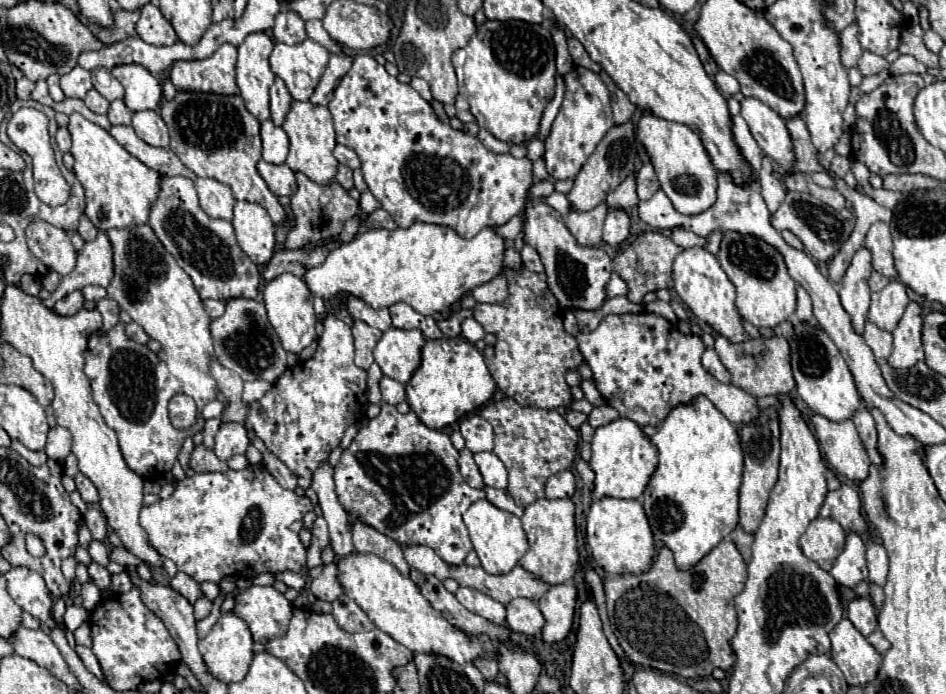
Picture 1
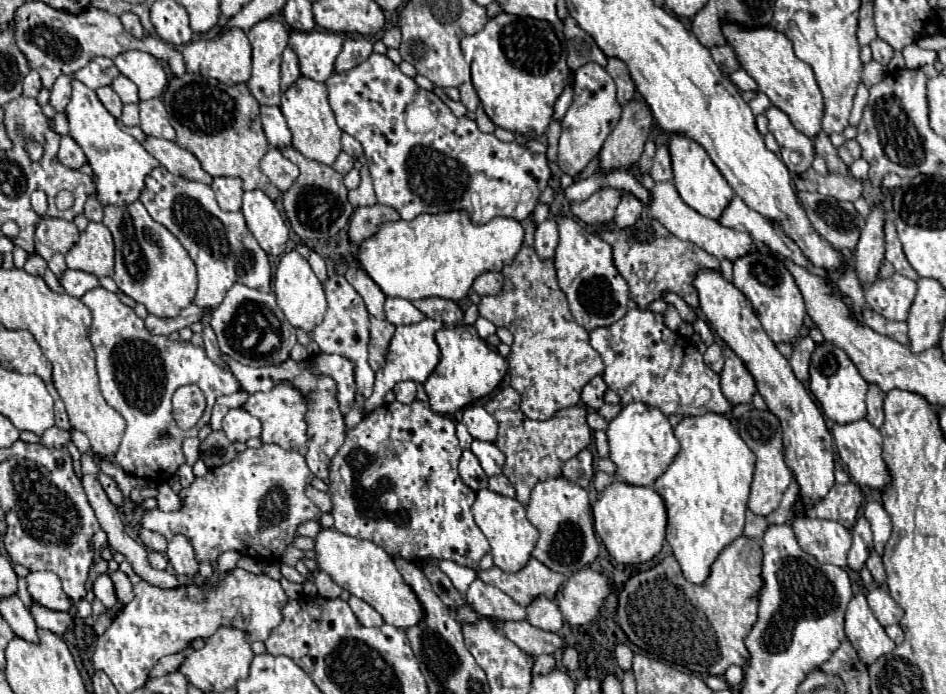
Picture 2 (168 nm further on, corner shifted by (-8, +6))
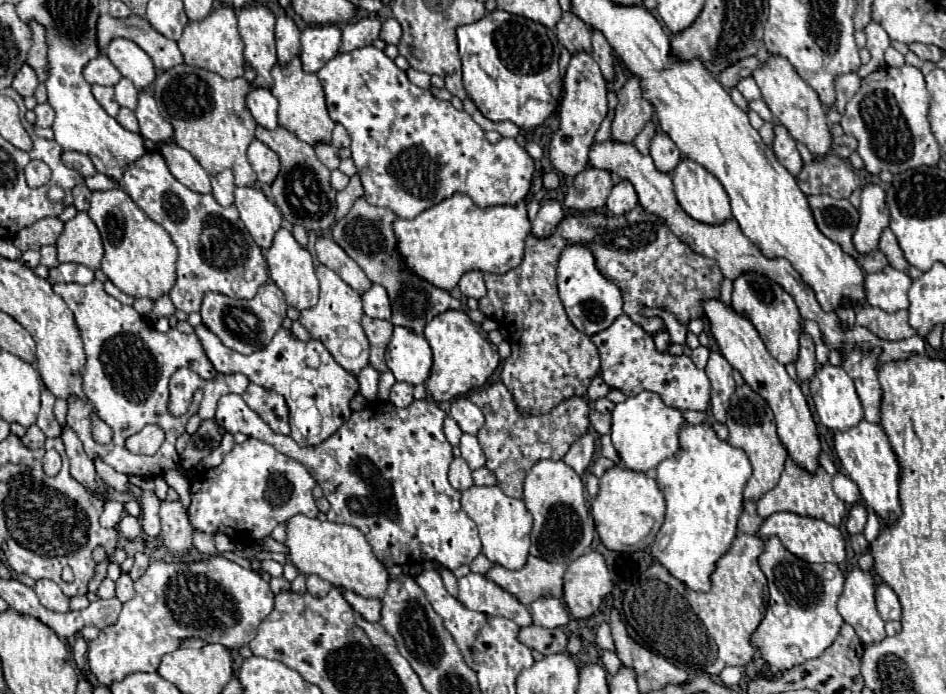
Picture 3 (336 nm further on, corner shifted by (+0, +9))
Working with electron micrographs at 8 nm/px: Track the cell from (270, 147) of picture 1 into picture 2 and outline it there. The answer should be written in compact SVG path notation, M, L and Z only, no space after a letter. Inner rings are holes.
M261 107L261 119L263 119L263 129L271 147L285 149L291 145L291 131L279 107Z

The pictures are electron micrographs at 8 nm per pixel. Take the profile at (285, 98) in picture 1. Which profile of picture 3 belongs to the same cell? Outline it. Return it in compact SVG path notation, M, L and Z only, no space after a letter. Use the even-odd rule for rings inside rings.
M279 16L277 18L275 38L277 38L277 60L279 60L279 64L287 64L291 58L295 58L301 52L299 36L301 36L301 32L299 32L299 28L291 16Z

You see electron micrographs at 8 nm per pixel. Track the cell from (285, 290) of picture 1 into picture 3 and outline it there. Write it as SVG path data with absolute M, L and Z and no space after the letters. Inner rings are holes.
M279 228L271 248L265 252L265 260L269 264L269 276L271 280L285 292L287 304L305 310L311 308L313 304L317 304L319 298L319 280L315 275L315 268L313 268L313 258L311 254L293 238L293 234L285 228Z

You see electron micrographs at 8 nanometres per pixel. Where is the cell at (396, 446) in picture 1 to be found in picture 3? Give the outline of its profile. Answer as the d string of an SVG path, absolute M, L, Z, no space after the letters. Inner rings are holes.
M225 394L219 398L215 422L223 426L227 432L237 434L243 432L251 438L265 440L273 444L285 456L301 462L309 468L311 476L323 488L323 496L329 500L331 510L327 518L331 522L341 522L355 526L363 532L367 542L373 548L375 558L391 568L395 564L403 566L409 562L441 562L445 568L455 570L461 564L471 564L473 558L481 552L481 540L477 534L477 526L467 514L461 510L461 492L457 492L449 480L449 464L453 462L451 444L443 434L443 418L445 412L431 400L415 400L409 408L393 408L391 402L375 400L369 402L361 412L353 412L349 422L345 422L331 438L317 446L299 446L291 436L277 434L263 422L239 394Z

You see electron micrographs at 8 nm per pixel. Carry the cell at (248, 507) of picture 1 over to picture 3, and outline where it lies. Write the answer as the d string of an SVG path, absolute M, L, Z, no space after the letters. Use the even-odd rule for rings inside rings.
M247 438L243 444L235 444L217 468L197 472L191 478L191 506L187 514L193 528L207 534L221 530L235 542L247 542L249 546L269 536L277 524L283 524L297 512L317 518L319 510L311 494L315 484L315 478L301 462L277 452L271 444Z

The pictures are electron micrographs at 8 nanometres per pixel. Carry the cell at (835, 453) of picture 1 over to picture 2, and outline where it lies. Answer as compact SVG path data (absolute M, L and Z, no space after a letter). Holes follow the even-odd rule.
M859 419L853 423L845 425L833 425L833 439L839 451L841 461L847 465L847 471L851 479L855 479L861 487L871 487L871 489L883 489L885 483L889 481L887 465L881 457L881 433L875 429L867 419Z

